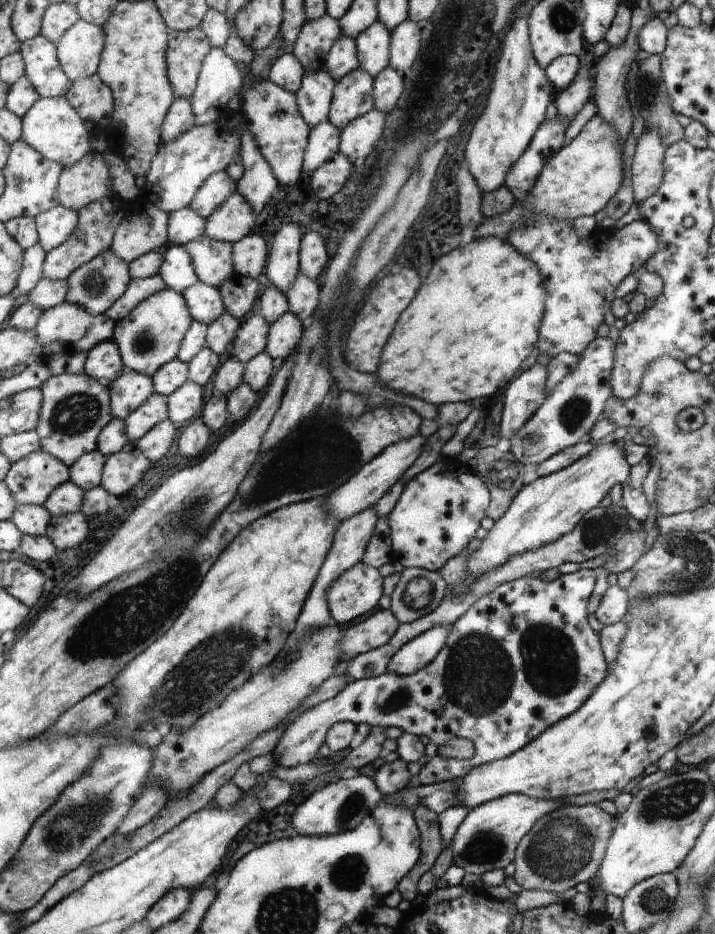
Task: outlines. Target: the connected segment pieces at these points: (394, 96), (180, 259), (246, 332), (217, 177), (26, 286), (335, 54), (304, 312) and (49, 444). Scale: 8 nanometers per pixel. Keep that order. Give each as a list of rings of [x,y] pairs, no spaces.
[[[388,65],[375,76],[374,82],[376,83],[373,88],[374,109],[387,114],[396,106],[403,92],[403,74]]]
[[[173,245],[164,252],[160,275],[168,287],[180,292],[200,280],[189,252],[180,245]]]
[[[256,311],[238,329],[238,338],[234,338],[232,357],[245,365],[258,354],[264,352],[270,324]]]
[[[226,170],[214,173],[198,190],[188,208],[207,219],[232,191],[236,191],[235,184]]]
[[[42,243],[26,250],[25,268],[22,269],[18,283],[18,292],[28,296],[45,277],[45,264],[49,252]]]
[[[341,35],[328,56],[328,73],[338,82],[342,77],[356,70],[360,65],[357,57],[357,43],[354,39]]]
[[[298,274],[293,286],[286,293],[289,310],[295,314],[302,322],[311,318],[313,312],[319,308],[319,288],[316,280]]]
[[[54,375],[44,386],[45,396],[38,432],[44,450],[74,466],[85,454],[98,450],[102,431],[115,419],[112,391],[105,381],[86,375]]]

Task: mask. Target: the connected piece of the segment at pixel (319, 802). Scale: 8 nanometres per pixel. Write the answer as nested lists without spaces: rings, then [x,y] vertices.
[[[357,773],[345,774],[343,778],[322,784],[307,799],[294,807],[291,828],[294,835],[302,837],[342,834],[356,829],[382,798],[383,794],[370,777]]]

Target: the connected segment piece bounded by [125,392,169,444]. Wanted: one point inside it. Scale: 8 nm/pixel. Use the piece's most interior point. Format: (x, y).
(155, 410)

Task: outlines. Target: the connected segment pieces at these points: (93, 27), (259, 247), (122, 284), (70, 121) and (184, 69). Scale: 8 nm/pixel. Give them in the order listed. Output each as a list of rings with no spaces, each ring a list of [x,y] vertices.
[[[86,19],[78,21],[57,43],[62,66],[74,83],[99,74],[106,43],[104,26]]]
[[[258,234],[246,235],[233,243],[233,270],[236,274],[258,279],[266,266],[266,244]]]
[[[110,249],[89,263],[83,264],[78,270],[74,271],[74,274],[68,280],[70,290],[67,301],[79,304],[81,307],[89,310],[94,316],[98,316],[108,314],[114,304],[124,296],[133,278],[129,273],[128,263],[118,258],[118,255]]]
[[[41,97],[36,105],[23,116],[23,135],[29,145],[46,155],[46,158],[63,164],[64,168],[77,165],[87,156],[96,152],[92,150],[92,134],[86,126],[85,119],[78,114],[77,107],[66,97]]]
[[[200,28],[169,31],[165,50],[168,77],[175,99],[190,99],[195,91],[204,57],[211,51],[208,37]]]

